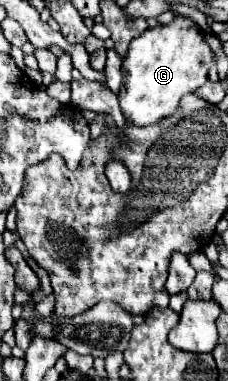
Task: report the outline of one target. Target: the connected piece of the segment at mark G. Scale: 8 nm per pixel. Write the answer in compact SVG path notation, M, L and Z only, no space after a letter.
M180 17L168 25L146 29L130 43L130 49L122 61L124 79L118 101L126 123L146 127L170 117L186 93L194 93L206 83L212 63L212 49L204 41L204 35L194 21Z

